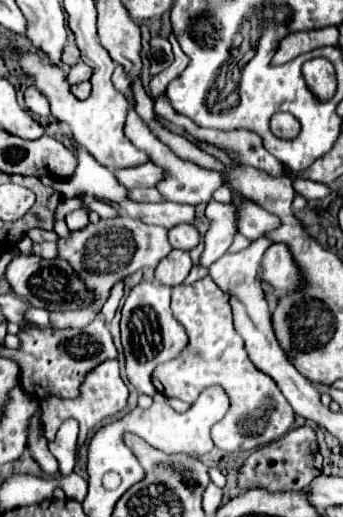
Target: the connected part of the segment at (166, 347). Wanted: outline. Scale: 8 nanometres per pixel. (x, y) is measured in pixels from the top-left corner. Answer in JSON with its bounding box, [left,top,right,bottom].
[120,281,188,395]

